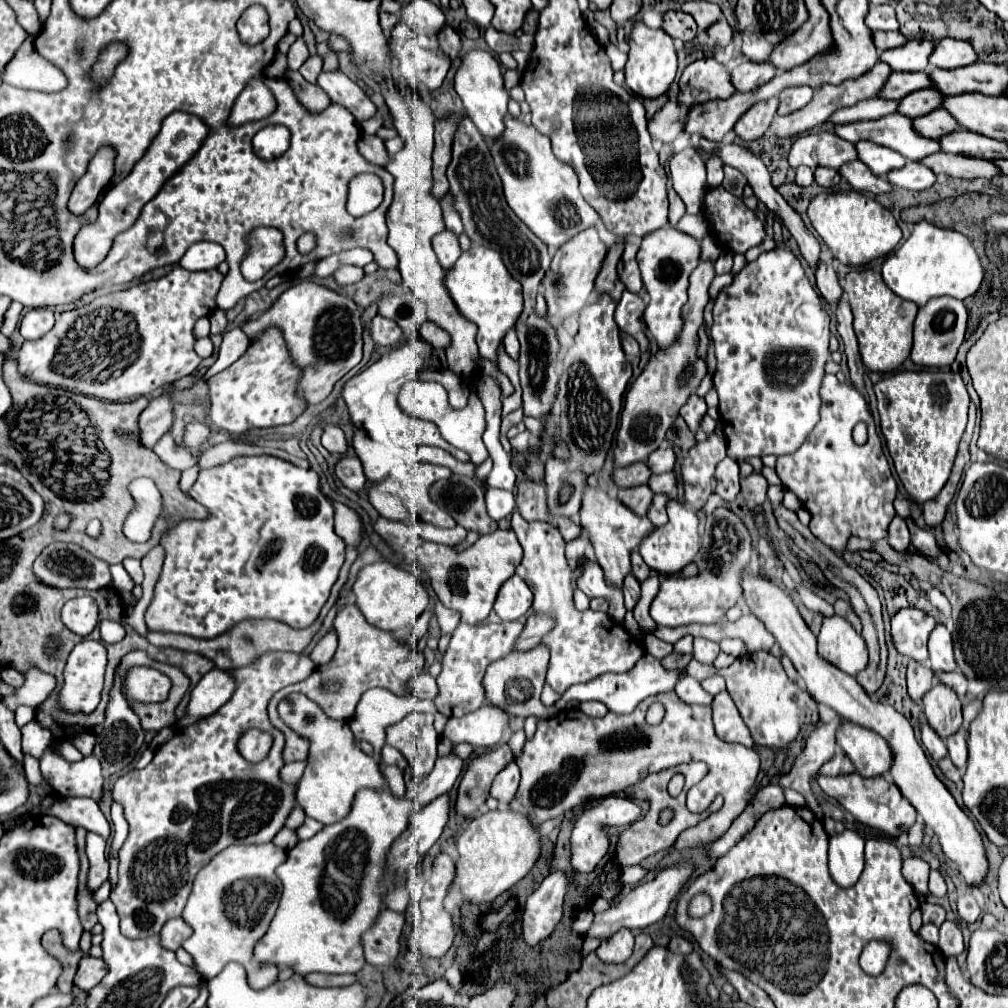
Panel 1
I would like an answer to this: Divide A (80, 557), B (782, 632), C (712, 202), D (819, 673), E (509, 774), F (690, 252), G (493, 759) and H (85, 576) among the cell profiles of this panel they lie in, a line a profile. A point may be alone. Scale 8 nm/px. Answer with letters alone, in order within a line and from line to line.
A H
B D
C
E
F
G

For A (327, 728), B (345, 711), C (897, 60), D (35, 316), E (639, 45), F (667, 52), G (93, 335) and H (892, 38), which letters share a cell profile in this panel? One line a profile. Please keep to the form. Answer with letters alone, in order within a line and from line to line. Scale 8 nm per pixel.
A
B
C
D
E F
G
H

